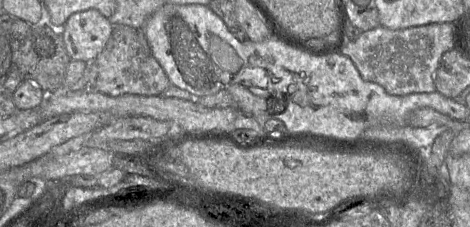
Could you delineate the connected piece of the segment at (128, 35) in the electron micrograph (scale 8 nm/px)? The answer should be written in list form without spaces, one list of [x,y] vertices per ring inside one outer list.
[[[113,25],[111,37],[105,48],[92,62],[98,68],[93,90],[109,96],[124,94],[161,95],[171,85],[165,71],[151,52],[144,34],[144,27]]]

